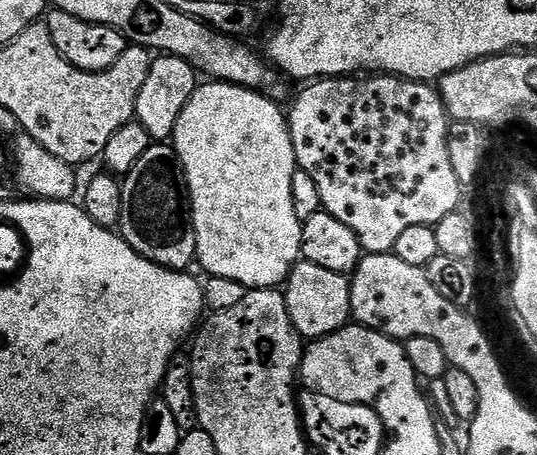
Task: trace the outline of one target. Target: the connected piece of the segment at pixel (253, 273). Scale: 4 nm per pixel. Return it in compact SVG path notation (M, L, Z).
M205 83L194 90L189 105L183 110L183 114L179 114L179 122L171 137L171 143L176 148L177 157L181 159L181 165L185 171L185 183L189 186L189 203L197 239L196 263L202 264L209 276L231 278L231 282L239 282L246 290L277 288L284 285L289 278L289 271L301 260L301 225L303 223L299 218L295 218L295 206L291 202L291 178L299 169L286 113L283 108L281 112L282 105L276 100L270 100L266 93L255 92L251 88L241 88L237 84Z

